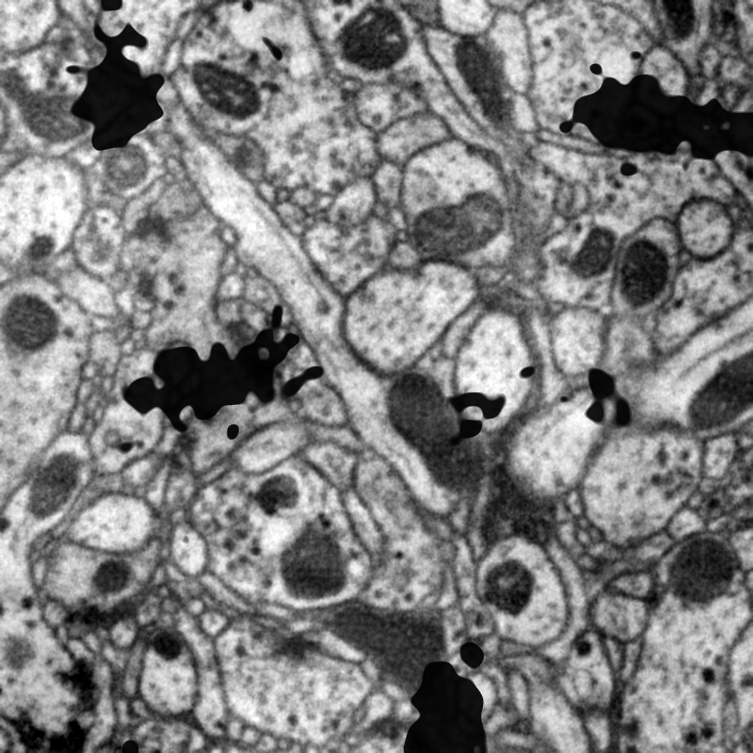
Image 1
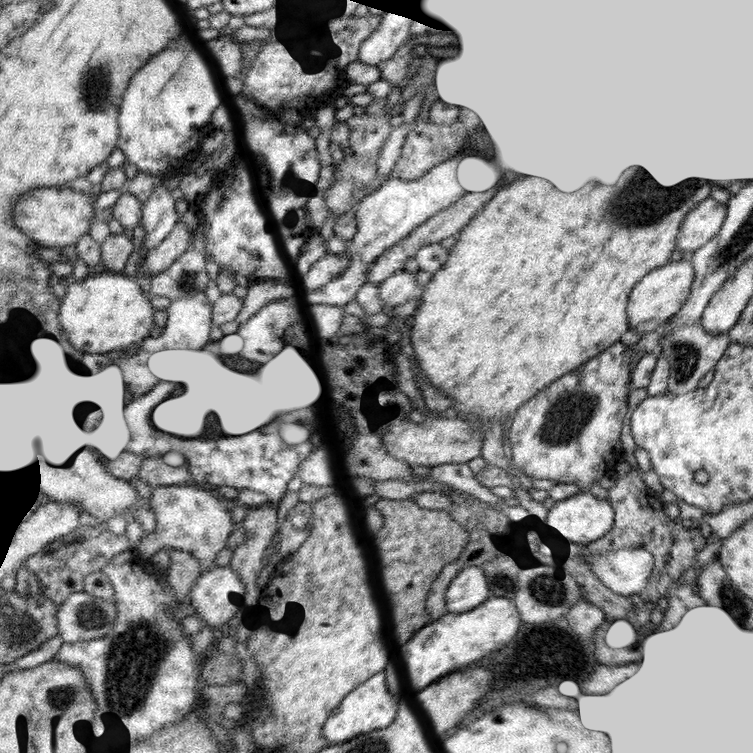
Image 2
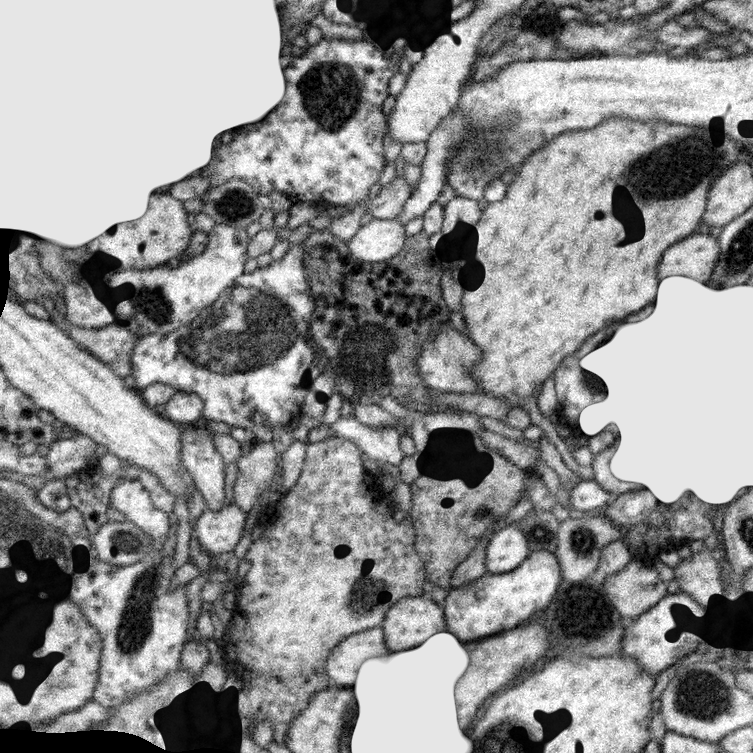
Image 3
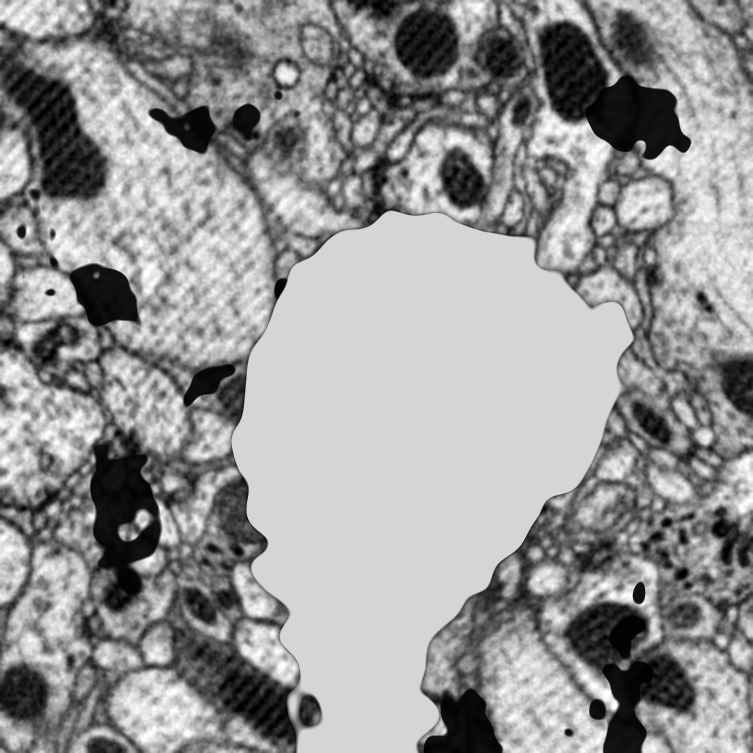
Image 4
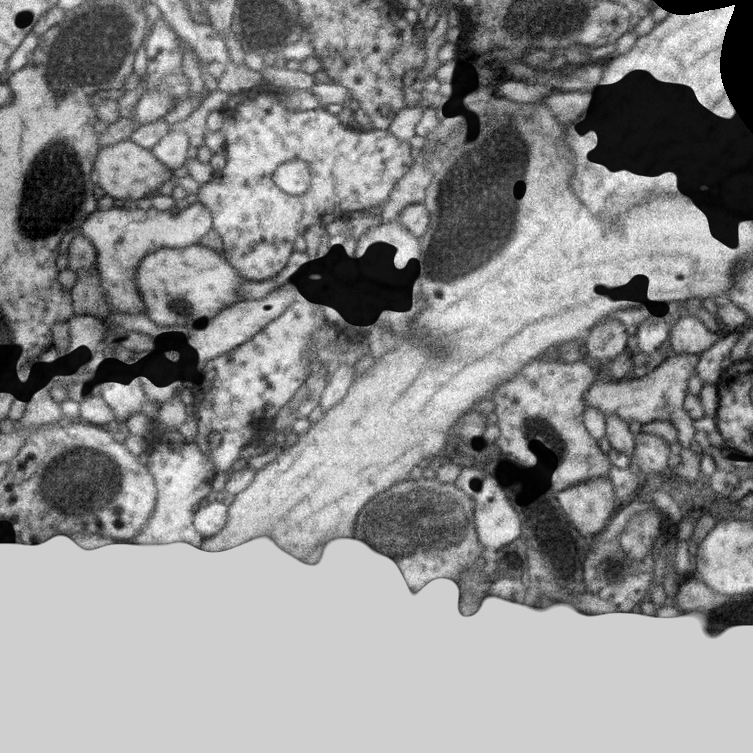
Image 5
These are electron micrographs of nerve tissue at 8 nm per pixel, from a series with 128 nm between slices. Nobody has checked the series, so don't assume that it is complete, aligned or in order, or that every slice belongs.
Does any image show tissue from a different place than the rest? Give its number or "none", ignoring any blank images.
1

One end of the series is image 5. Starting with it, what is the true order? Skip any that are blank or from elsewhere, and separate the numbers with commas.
5, 4, 2, 3

